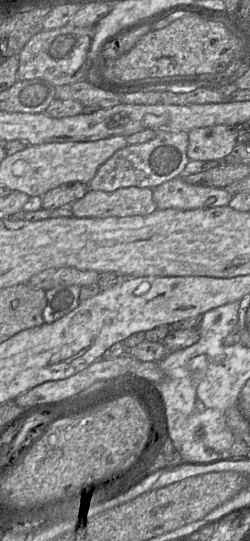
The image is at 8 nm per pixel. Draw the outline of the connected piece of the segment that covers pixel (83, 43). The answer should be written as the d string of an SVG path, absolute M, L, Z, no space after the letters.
M70 24L35 34L19 52L19 81L43 79L54 86L73 84L87 79L89 49L94 36L94 27L77 27Z

